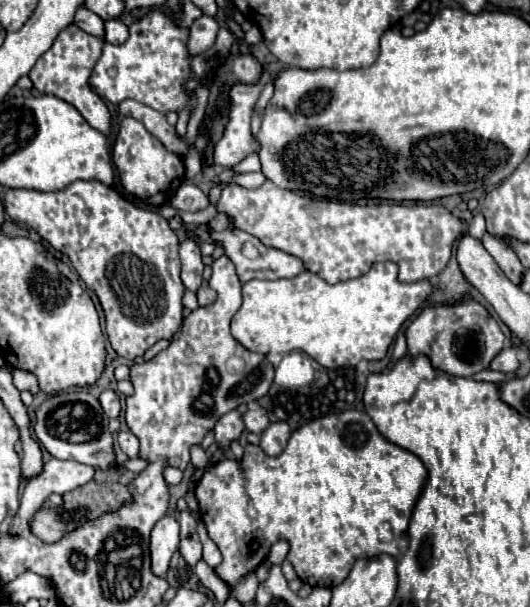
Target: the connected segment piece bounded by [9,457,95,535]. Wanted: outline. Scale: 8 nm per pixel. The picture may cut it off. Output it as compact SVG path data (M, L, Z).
M51 457L45 463L43 473L27 481L21 497L21 507L17 513L19 527L11 527L9 535L21 535L25 529L29 529L29 519L33 517L33 511L37 511L51 493L65 495L89 483L93 475L95 475L95 469L89 465L79 465L77 461L61 461Z

